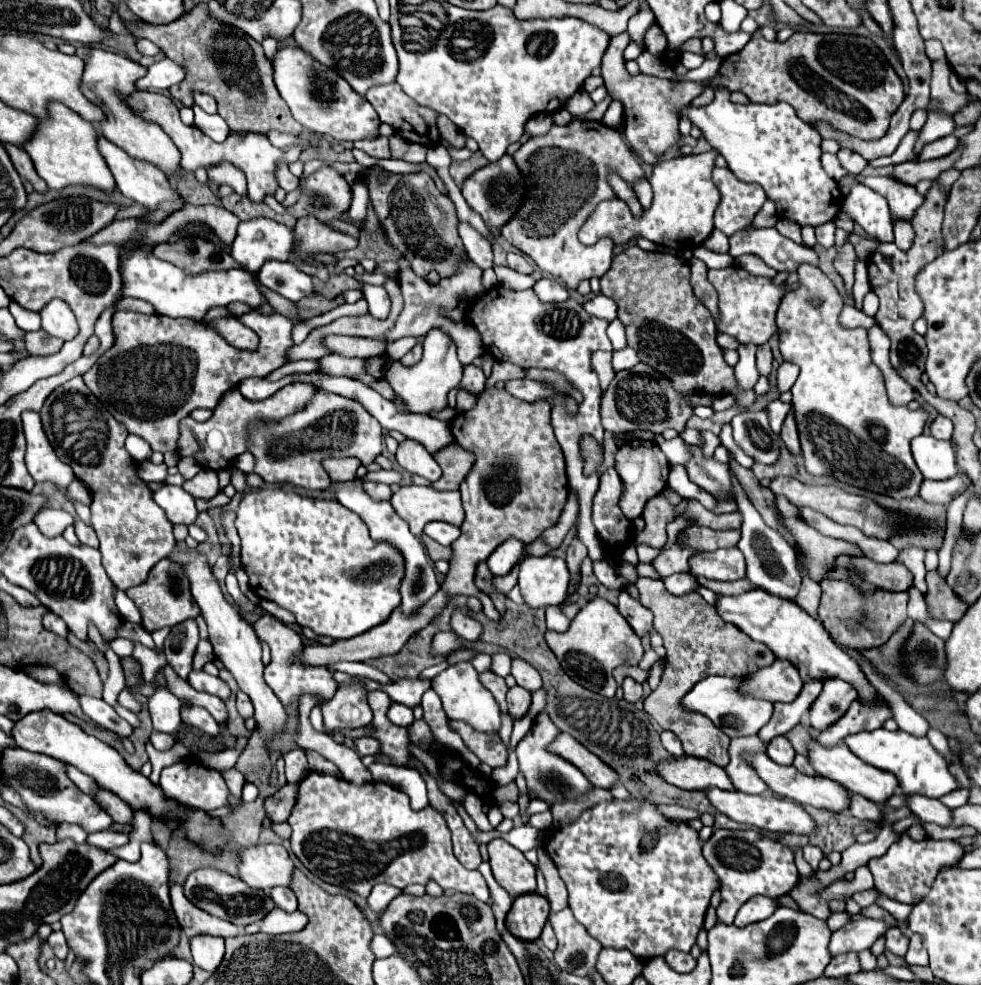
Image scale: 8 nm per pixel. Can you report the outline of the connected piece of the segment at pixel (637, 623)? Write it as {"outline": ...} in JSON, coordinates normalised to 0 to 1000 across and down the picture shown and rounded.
{"outline":[[[631,604],[631,622],[641,630],[641,635],[647,639],[651,647],[660,645],[666,639],[666,624],[660,616],[655,616],[651,610],[647,610],[643,604]]]}

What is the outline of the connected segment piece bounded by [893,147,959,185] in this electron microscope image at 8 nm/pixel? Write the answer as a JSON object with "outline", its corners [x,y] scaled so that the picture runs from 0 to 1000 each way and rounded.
{"outline":[[[978,149],[969,157],[963,157],[961,161],[951,161],[951,163],[925,163],[925,165],[912,168],[910,180],[916,182],[916,184],[920,184],[920,186],[927,186],[927,188],[935,188],[941,182],[949,182],[951,184],[961,174],[969,172],[976,159],[978,159]]]}

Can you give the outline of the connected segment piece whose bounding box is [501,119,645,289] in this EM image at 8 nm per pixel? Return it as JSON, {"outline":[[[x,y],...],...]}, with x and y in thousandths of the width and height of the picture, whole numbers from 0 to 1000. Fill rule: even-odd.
{"outline":[[[584,121],[576,129],[564,127],[558,137],[539,139],[523,155],[523,161],[533,178],[537,194],[523,222],[511,230],[511,239],[539,259],[551,275],[580,293],[588,293],[594,283],[613,281],[623,271],[625,243],[615,241],[607,249],[594,249],[588,243],[588,235],[613,204],[629,202],[619,184],[623,176],[629,176],[643,188],[657,180],[635,137],[611,123]]]}

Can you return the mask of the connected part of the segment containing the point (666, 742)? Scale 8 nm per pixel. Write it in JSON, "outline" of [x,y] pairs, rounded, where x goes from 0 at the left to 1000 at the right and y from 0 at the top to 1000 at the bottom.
{"outline":[[[680,741],[674,744],[673,746],[675,756],[688,769],[693,769],[697,766],[697,761],[695,759],[694,753],[690,749],[690,747]]]}

